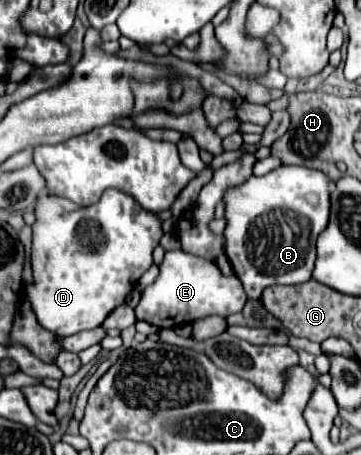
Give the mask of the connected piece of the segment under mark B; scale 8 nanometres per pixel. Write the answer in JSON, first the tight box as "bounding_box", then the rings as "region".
{"bounding_box":[225,166,331,300],"region":[[[279,166],[265,176],[251,176],[241,186],[225,194],[225,238],[229,238],[227,258],[241,280],[249,300],[259,300],[261,292],[273,284],[303,284],[311,280],[311,272],[317,256],[317,236],[327,228],[331,192],[329,178],[321,170],[309,170],[301,166]]]}

